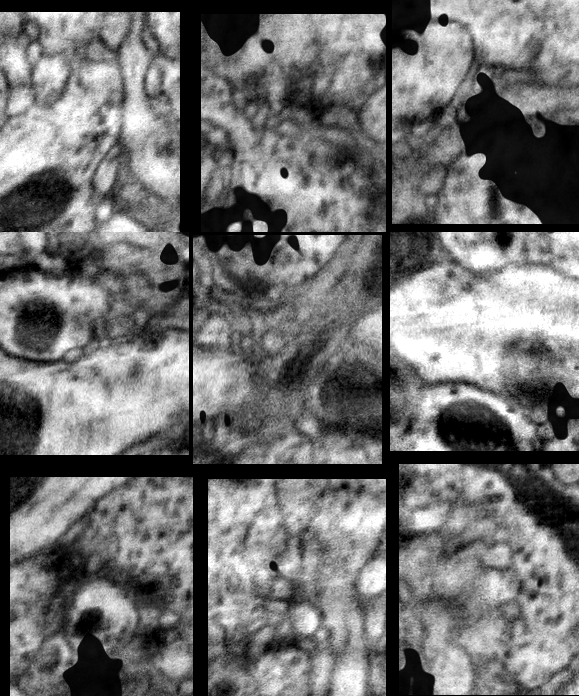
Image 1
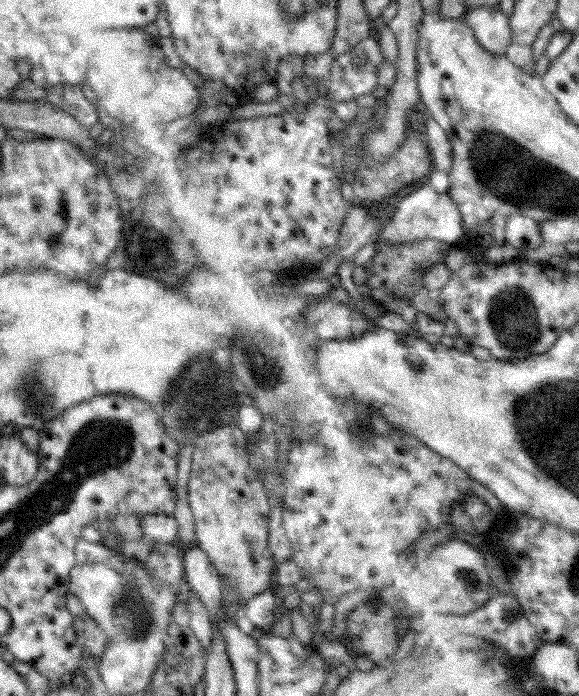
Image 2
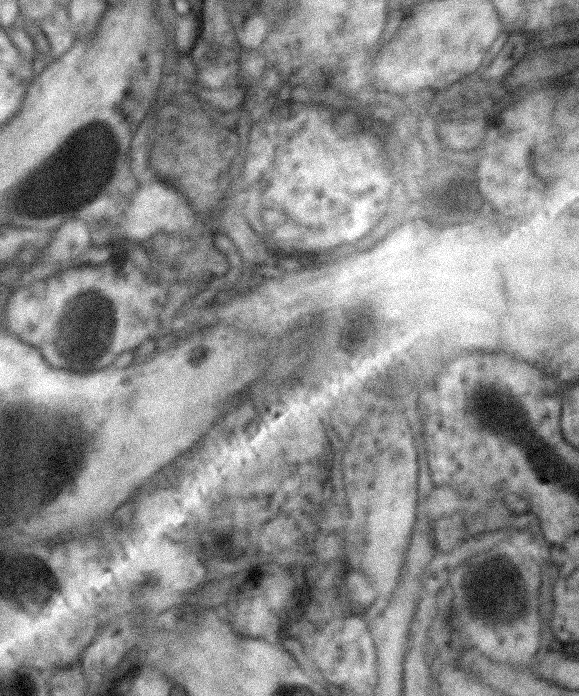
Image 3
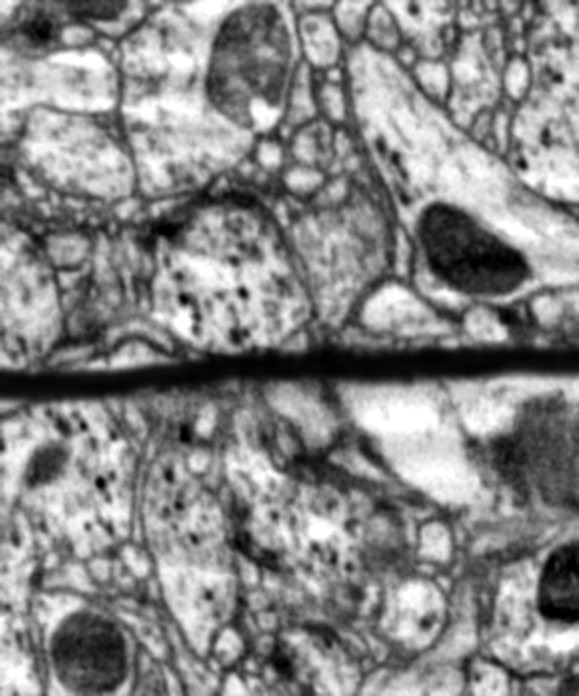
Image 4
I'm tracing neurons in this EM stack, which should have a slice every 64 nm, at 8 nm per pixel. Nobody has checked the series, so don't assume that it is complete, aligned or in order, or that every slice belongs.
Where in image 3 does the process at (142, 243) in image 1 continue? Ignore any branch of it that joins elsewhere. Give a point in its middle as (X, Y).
(155, 209)

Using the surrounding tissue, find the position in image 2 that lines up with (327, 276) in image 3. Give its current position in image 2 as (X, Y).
(269, 296)

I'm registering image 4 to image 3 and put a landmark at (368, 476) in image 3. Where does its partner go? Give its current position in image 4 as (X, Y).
(196, 530)

